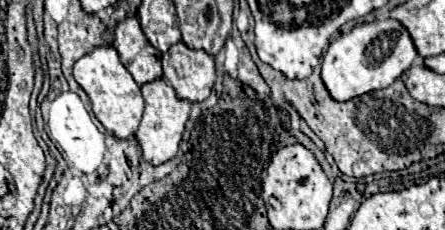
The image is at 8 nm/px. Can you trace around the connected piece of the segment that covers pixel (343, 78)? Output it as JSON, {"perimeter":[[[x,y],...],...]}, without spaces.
{"perimeter":[[[383,18],[379,22],[357,24],[351,32],[335,38],[323,58],[321,78],[329,94],[335,100],[345,102],[371,90],[387,88],[415,62],[415,58],[417,50],[413,48],[413,40],[409,40],[405,26],[393,18]]]}

